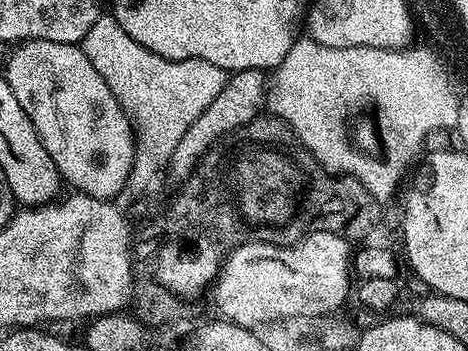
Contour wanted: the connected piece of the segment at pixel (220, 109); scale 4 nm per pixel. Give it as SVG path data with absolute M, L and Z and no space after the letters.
M241 69L232 72L226 78L222 91L219 91L195 123L177 140L175 149L169 156L167 173L170 173L173 178L179 179L179 181L186 180L193 173L193 169L201 157L213 145L260 114L266 97L267 77L262 70Z

